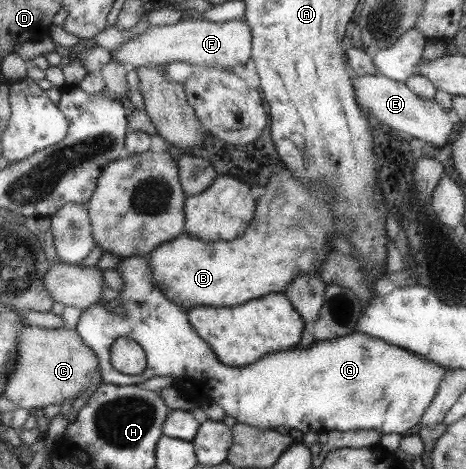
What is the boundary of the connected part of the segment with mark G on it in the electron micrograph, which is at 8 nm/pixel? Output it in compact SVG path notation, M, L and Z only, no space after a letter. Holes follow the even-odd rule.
M121 257L119 262L121 263L116 270L121 273L125 285L118 296L122 299L121 305L125 308L125 313L114 313L100 305L89 307L81 313L76 328L81 339L97 357L98 371L103 377L103 383L117 386L139 385L153 376L179 378L181 374L181 380L187 384L187 388L213 388L213 390L187 390L185 395L199 396L199 400L203 396L201 402L215 401L221 405L225 416L233 416L237 422L255 428L276 430L277 426L285 426L289 429L300 430L303 434L311 431L317 433L340 431L342 433L375 429L381 433L381 436L391 433L405 436L409 428L420 423L423 413L437 394L441 378L447 372L447 368L416 356L409 350L355 330L340 338L314 341L310 347L299 346L292 350L267 354L249 366L241 368L225 366L212 352L207 342L204 342L195 332L189 322L187 312L181 310L178 304L171 302L161 290L154 286L147 257ZM117 338L131 338L143 348L147 370L133 376L115 370L111 364L110 351Z

